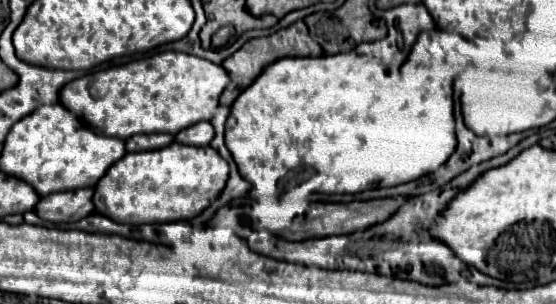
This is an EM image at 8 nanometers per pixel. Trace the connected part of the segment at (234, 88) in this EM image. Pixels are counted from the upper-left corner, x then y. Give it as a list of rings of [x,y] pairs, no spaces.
[[[296,22],[296,24],[292,24],[292,26],[284,28],[284,30],[274,32],[268,38],[252,38],[240,50],[236,50],[230,58],[226,58],[222,62],[222,66],[228,72],[230,82],[228,82],[226,90],[220,94],[218,102],[220,102],[220,106],[230,106],[238,98],[238,94],[242,90],[246,90],[252,84],[252,80],[256,80],[258,74],[268,64],[272,64],[274,60],[280,60],[280,58],[286,58],[286,56],[320,56],[320,54],[322,54],[322,48],[308,36],[308,28],[306,28],[304,22]]]

